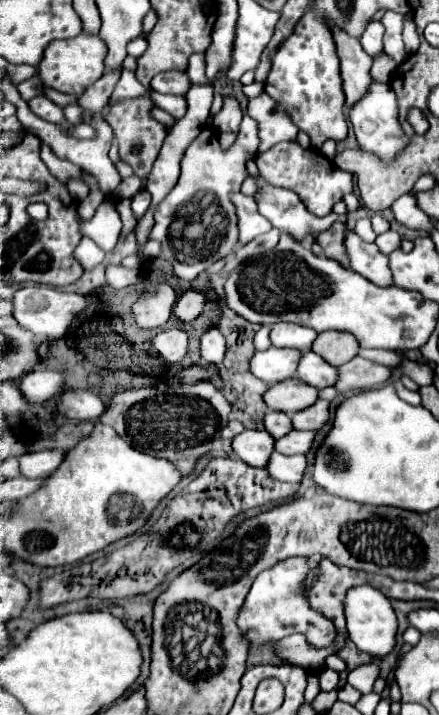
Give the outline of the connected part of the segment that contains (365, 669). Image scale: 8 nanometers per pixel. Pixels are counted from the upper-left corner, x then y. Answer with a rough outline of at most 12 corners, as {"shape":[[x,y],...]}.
{"shape":[[362,665],[348,673],[348,683],[362,693],[372,693],[378,665]]}

